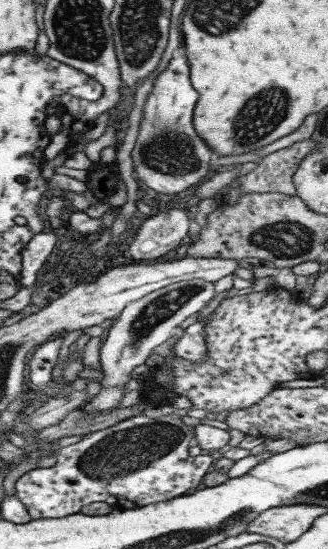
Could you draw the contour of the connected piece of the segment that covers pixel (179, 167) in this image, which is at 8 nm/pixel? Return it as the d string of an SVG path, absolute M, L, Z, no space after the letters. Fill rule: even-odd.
M184 56L171 57L166 68L154 77L152 88L144 99L138 135L130 152L133 171L148 187L149 193L175 195L183 192L202 181L210 167L211 149L196 135L192 125L196 97L196 90L188 81L187 59Z

